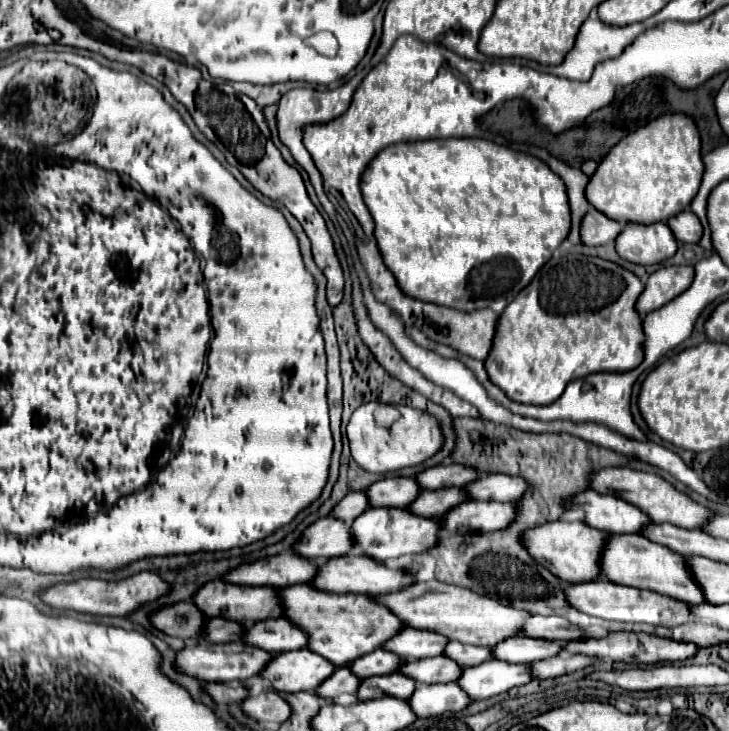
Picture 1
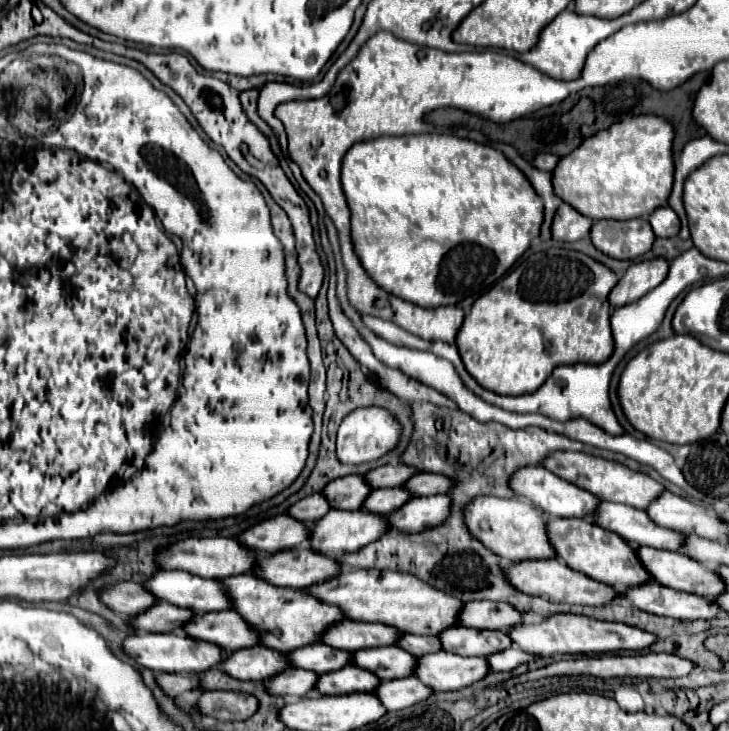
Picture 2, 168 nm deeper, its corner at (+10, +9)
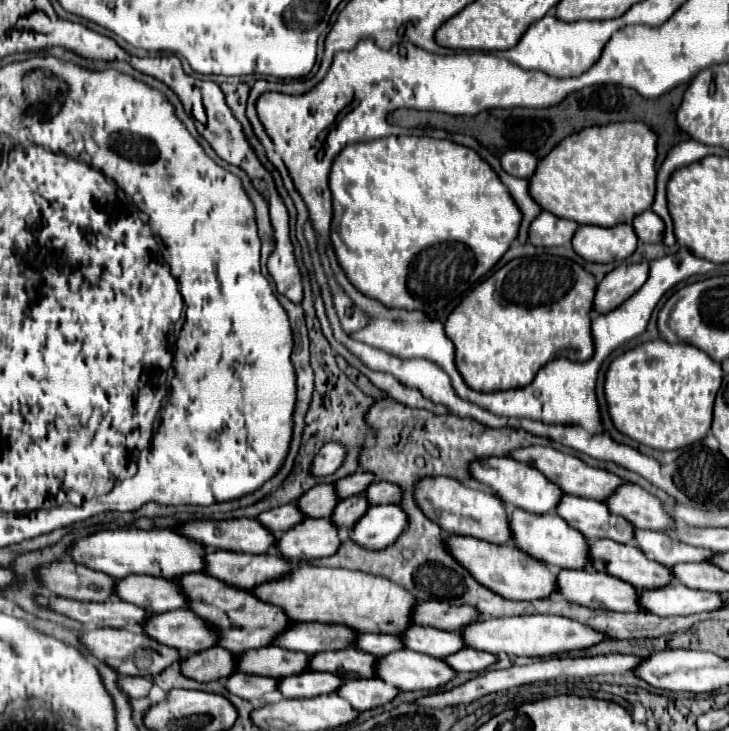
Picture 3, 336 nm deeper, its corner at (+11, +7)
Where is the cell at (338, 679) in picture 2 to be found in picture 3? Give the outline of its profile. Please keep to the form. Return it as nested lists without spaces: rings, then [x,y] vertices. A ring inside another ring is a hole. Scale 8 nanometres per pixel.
[[[302,671],[298,675],[288,675],[284,679],[278,679],[278,691],[284,697],[316,697],[316,695],[334,693],[340,681],[342,679],[336,679],[336,675]]]

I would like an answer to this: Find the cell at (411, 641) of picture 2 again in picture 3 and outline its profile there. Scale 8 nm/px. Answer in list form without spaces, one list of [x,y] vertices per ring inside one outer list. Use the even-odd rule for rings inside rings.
[[[364,633],[364,635],[358,635],[358,639],[356,639],[356,649],[380,657],[380,655],[388,655],[390,651],[404,649],[404,645],[400,643],[400,637],[398,637],[398,635]]]

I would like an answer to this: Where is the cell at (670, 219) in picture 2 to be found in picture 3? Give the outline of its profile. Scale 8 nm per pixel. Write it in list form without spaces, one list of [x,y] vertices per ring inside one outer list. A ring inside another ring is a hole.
[[[644,211],[644,213],[636,215],[636,219],[632,221],[632,227],[634,227],[636,237],[644,243],[660,243],[662,241],[664,223],[654,211]]]

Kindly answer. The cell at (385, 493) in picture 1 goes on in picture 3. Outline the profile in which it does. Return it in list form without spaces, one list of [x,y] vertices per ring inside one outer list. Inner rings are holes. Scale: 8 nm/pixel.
[[[316,485],[310,491],[306,491],[298,501],[296,507],[304,513],[304,517],[310,519],[326,519],[332,515],[332,507],[336,507],[336,491],[332,491],[332,485]]]

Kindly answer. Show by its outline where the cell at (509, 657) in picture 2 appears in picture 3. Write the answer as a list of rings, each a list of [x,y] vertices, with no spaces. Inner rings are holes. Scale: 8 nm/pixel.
[[[460,649],[448,657],[442,659],[452,671],[484,671],[490,663],[496,661],[494,655],[488,655],[486,651],[476,651],[476,649]]]

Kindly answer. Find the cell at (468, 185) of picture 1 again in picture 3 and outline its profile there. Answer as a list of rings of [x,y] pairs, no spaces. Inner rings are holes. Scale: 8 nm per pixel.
[[[398,135],[398,137],[384,137],[378,141],[348,145],[344,147],[344,151],[340,151],[340,155],[336,155],[332,163],[330,191],[332,191],[332,209],[334,209],[330,239],[342,271],[348,275],[350,283],[354,283],[360,289],[360,293],[370,295],[376,301],[382,301],[386,307],[398,307],[398,309],[418,309],[426,313],[436,313],[446,305],[462,299],[468,291],[472,291],[472,287],[476,287],[480,277],[484,277],[506,253],[506,249],[518,235],[518,227],[522,219],[520,209],[516,207],[514,199],[510,199],[506,187],[498,181],[492,167],[486,161],[482,161],[474,149],[452,143],[448,139]]]

